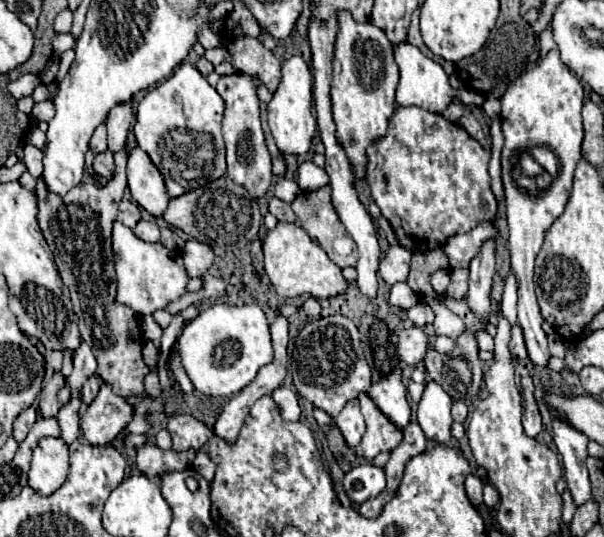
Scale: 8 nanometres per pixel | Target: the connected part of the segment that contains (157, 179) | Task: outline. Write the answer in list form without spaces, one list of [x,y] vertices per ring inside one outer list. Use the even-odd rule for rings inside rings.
[[[133,147],[127,161],[127,181],[133,199],[153,217],[161,217],[167,209],[169,195],[161,173],[151,163],[149,155],[139,147]]]

